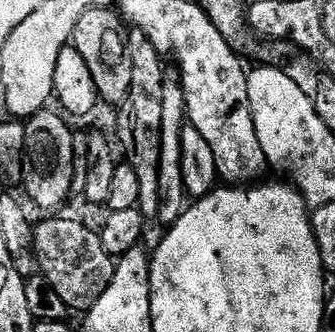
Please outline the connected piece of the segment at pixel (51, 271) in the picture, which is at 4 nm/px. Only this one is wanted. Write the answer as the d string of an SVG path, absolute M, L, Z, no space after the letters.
M59 217L44 218L47 220L34 228L35 262L61 301L65 301L72 312L86 313L94 308L97 297L105 293L115 272L115 259L105 253L105 247L94 230L90 231L75 219L55 218Z

